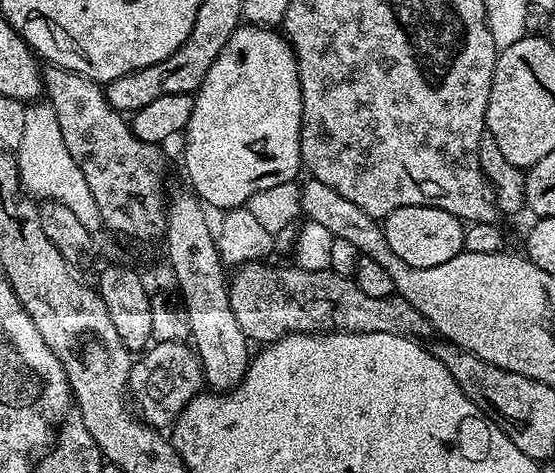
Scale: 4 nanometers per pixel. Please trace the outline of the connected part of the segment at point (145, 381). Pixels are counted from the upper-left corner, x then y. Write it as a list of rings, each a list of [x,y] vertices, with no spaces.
[[[185,341],[154,342],[130,368],[128,398],[142,421],[155,428],[173,427],[180,412],[203,389],[204,375],[197,354]]]

